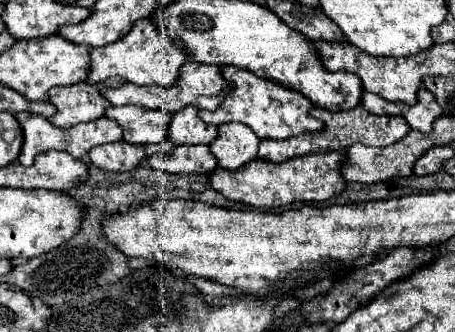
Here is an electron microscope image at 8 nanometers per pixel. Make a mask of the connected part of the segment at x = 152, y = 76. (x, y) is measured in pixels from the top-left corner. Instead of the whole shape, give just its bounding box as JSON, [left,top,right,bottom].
[85,18,187,88]

